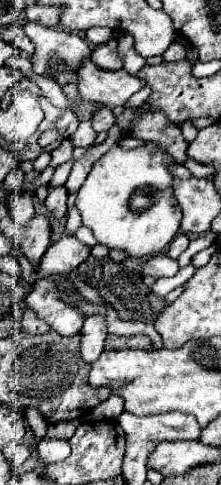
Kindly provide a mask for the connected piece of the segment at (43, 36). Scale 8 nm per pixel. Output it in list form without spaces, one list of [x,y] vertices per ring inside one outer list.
[[[27,21],[23,25],[23,31],[25,31],[25,35],[35,45],[35,53],[31,57],[33,71],[37,75],[45,75],[49,79],[55,79],[61,87],[63,85],[69,85],[69,83],[71,85],[77,85],[77,67],[81,67],[81,63],[91,57],[89,43],[81,35],[77,35],[77,33],[71,33],[71,31],[65,31],[65,29],[43,27],[43,25],[33,23],[33,21]]]

